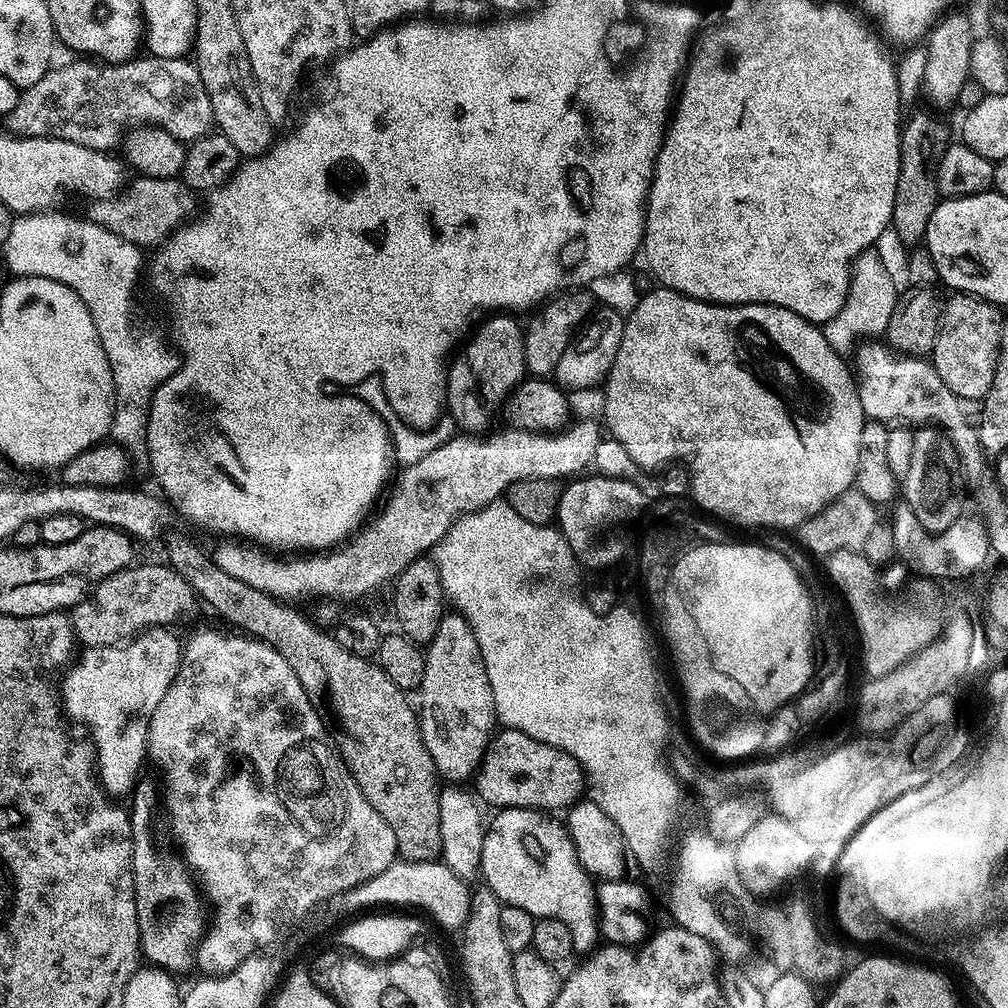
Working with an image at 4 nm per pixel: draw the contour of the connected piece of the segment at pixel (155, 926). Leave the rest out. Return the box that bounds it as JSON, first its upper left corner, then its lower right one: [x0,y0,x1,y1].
[132,819,206,974]

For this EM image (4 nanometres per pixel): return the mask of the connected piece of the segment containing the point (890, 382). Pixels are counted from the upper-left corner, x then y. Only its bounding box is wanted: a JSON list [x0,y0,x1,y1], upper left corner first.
[854,343,986,473]

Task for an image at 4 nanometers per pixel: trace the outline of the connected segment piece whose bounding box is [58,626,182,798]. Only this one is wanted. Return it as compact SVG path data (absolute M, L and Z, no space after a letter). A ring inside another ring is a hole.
M157 626L141 631L138 638L123 646L95 646L96 648L86 649L81 654L80 661L65 674L64 681L60 684L60 692L58 688L63 715L96 731L94 772L101 789L109 797L127 797L138 783L140 767L146 764L148 723L154 710L158 710L158 702L162 702L162 694L166 694L180 666L182 640L170 631L172 630L167 627Z

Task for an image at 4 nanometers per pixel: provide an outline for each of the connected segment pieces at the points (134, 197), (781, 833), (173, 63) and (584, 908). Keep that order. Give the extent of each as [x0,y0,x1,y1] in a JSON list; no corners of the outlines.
[[90,175,197,246],[732,814,809,898],[6,54,214,152],[479,806,598,954]]

